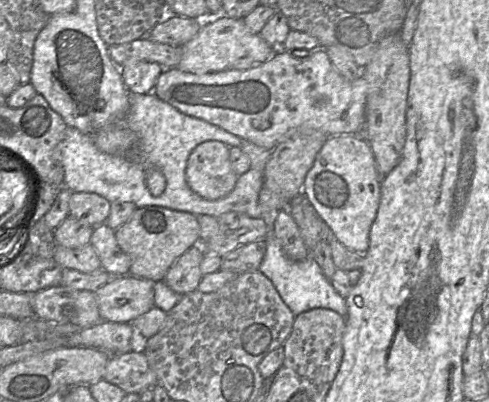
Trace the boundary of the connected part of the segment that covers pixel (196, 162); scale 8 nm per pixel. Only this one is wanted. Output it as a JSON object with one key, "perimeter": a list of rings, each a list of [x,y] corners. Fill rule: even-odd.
{"perimeter":[[[205,141],[189,155],[186,182],[207,200],[218,200],[232,192],[239,176],[230,162],[230,147],[220,141]]]}

